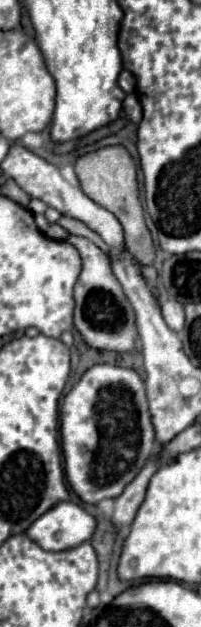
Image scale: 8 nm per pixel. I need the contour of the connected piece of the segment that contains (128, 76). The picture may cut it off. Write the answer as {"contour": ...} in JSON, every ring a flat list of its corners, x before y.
{"contour":[[123,69,121,75,119,75,119,87,121,87,125,93,135,93,135,87,137,87,137,79,135,79,135,75]]}

